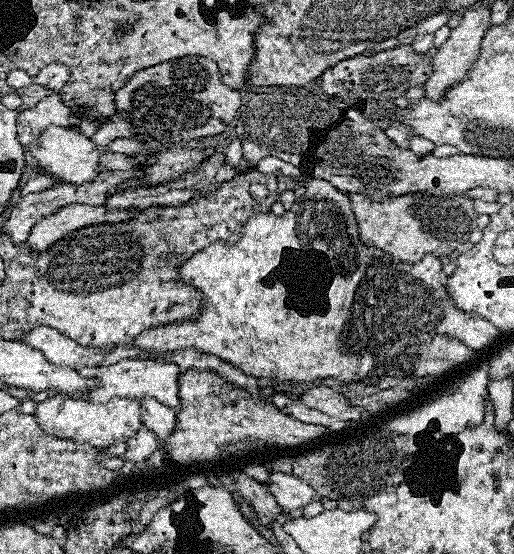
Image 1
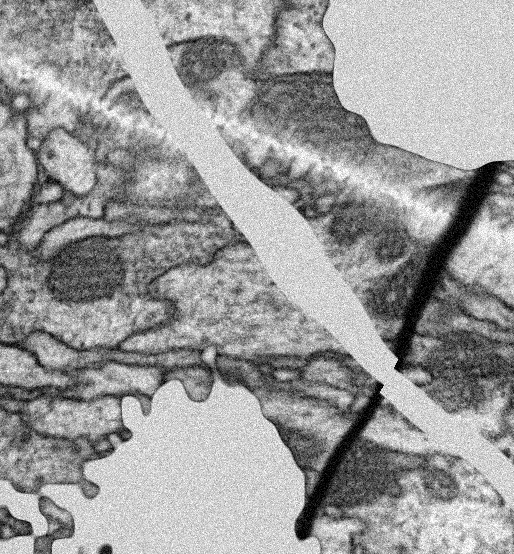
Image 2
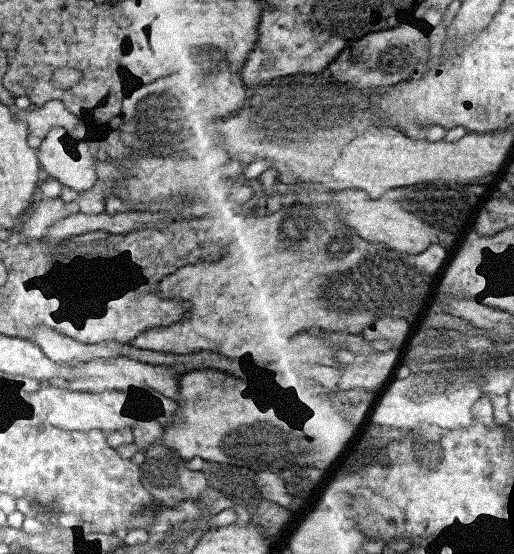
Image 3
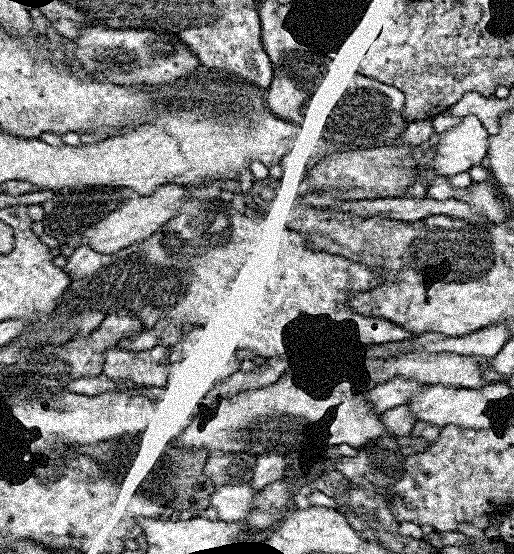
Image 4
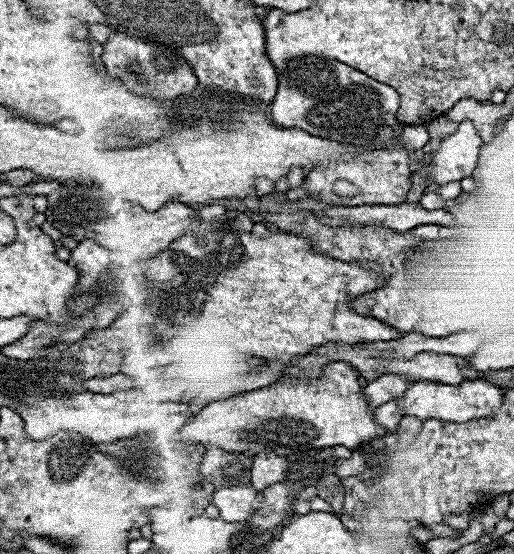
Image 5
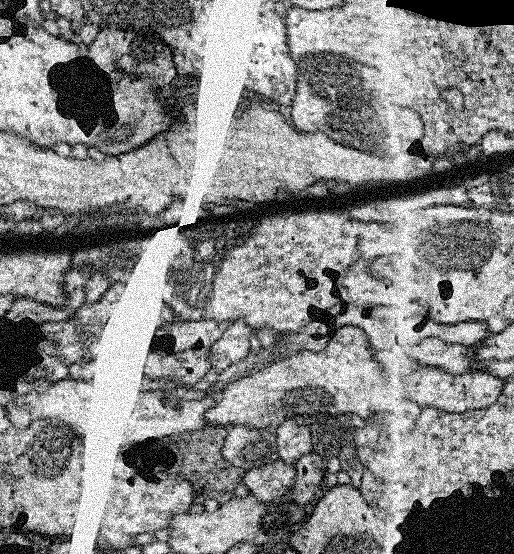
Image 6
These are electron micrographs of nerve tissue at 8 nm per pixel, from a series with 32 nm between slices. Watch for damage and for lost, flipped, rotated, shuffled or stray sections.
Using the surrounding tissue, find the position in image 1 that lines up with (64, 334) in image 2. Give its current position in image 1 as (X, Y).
(72, 330)

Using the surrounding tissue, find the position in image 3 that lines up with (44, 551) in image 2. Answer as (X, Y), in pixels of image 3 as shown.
(67, 542)

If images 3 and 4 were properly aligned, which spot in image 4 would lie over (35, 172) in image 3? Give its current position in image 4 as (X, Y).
(493, 158)

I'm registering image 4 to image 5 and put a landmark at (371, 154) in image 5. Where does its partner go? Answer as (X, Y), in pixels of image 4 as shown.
(374, 150)

